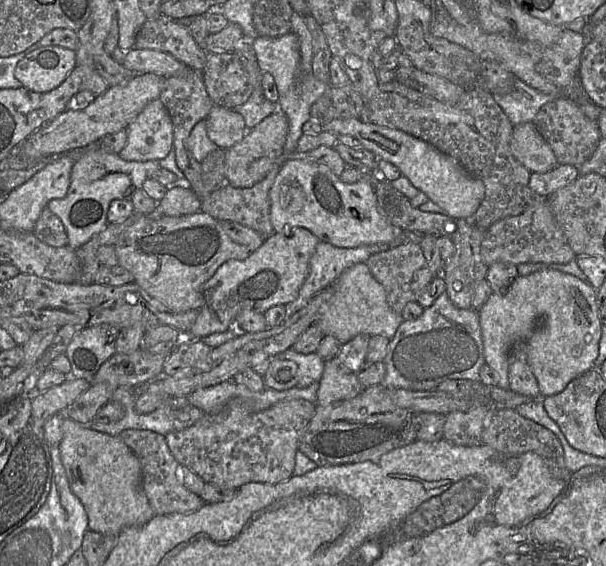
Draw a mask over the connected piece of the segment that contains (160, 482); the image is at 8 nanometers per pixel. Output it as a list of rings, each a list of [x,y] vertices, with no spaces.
[[[124,430],[119,438],[131,449],[140,462],[142,488],[154,515],[188,514],[198,511],[206,503],[182,483],[181,465],[171,454],[165,436],[149,430]]]

